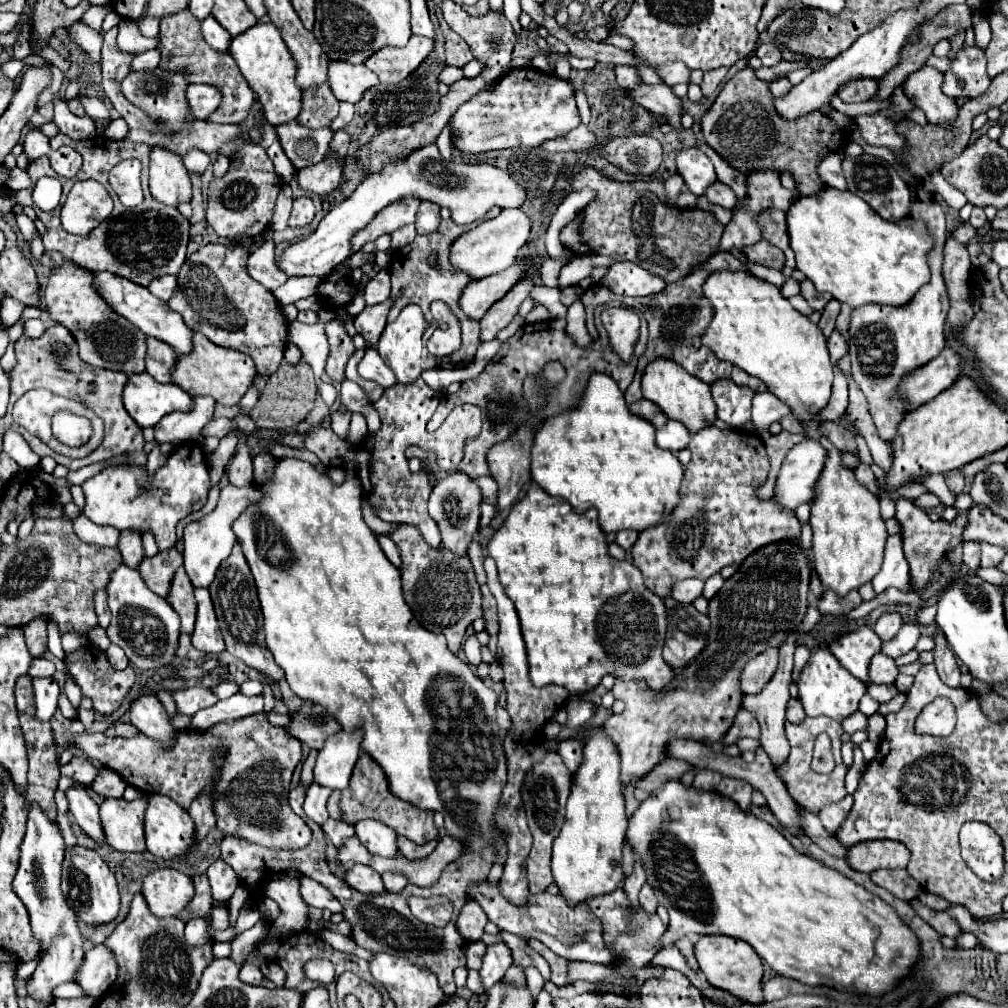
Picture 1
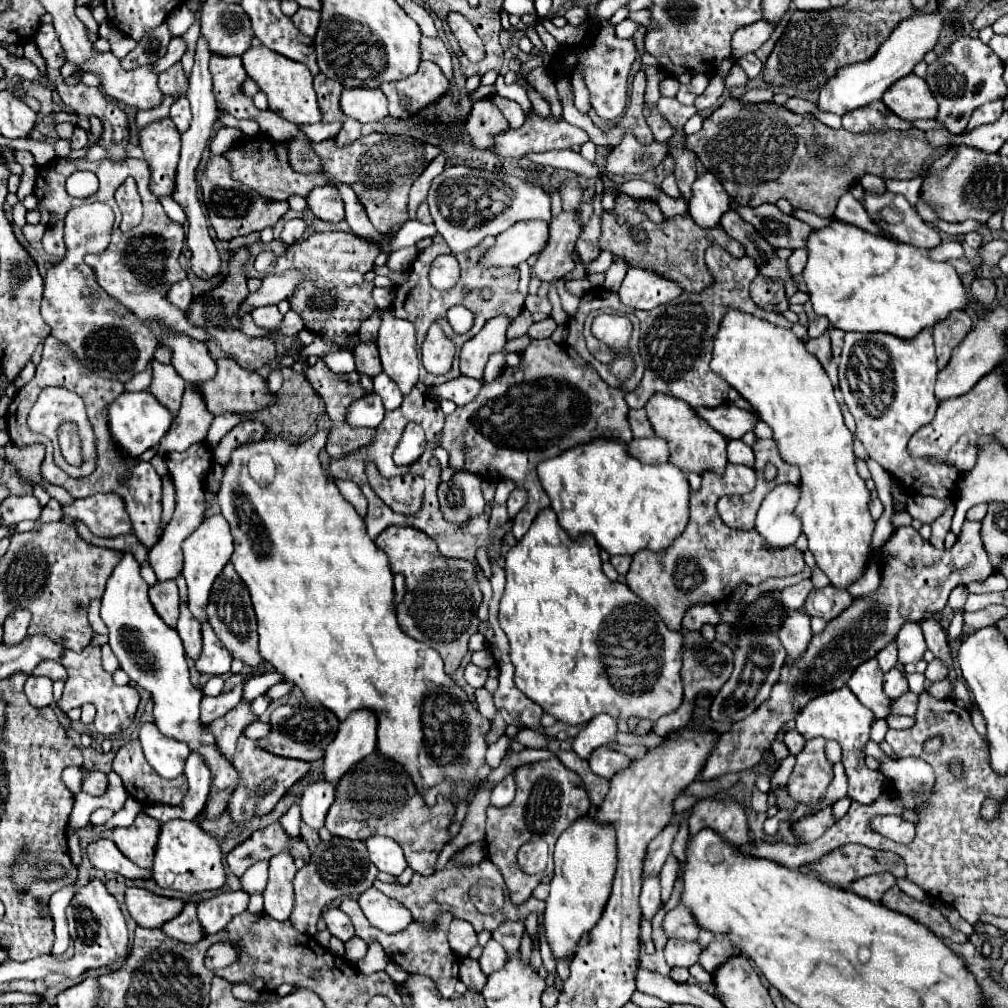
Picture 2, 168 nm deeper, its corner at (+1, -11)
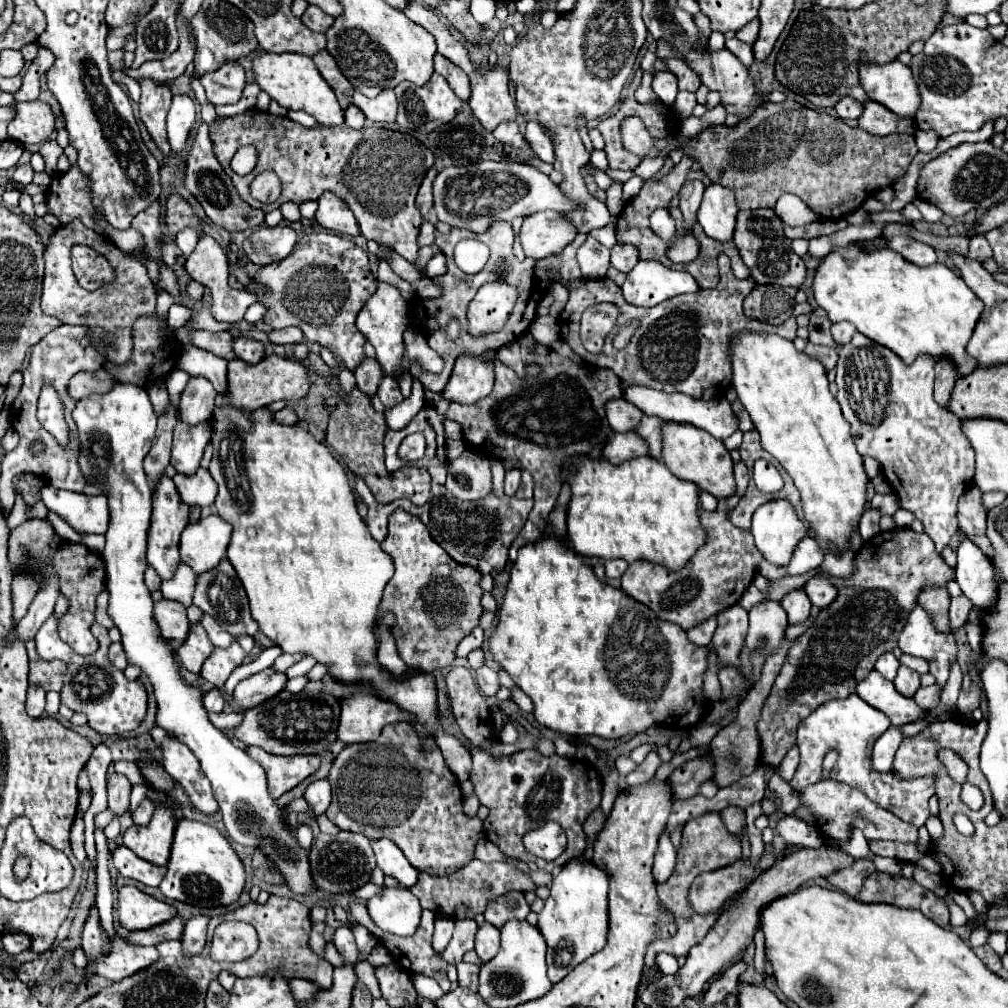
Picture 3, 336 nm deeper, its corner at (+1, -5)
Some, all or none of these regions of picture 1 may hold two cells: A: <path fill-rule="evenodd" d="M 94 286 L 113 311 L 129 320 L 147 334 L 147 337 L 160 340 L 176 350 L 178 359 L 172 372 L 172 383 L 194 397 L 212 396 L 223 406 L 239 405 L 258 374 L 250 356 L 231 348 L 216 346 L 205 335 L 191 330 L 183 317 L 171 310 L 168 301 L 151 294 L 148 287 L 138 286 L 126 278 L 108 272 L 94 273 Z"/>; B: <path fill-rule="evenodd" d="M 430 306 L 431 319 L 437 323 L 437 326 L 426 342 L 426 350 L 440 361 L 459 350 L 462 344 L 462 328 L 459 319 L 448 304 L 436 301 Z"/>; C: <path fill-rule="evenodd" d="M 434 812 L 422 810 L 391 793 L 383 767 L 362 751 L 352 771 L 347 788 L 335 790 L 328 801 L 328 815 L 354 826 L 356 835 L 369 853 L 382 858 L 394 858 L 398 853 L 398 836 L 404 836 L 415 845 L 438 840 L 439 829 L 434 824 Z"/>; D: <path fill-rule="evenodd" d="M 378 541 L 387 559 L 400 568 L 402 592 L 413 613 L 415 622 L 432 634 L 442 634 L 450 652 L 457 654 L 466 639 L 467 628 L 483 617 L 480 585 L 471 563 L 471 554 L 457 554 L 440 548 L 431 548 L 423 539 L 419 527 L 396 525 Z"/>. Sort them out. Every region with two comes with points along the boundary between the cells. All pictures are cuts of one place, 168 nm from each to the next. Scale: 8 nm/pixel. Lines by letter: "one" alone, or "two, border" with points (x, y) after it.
A: two, border (194, 332), (191, 337), (193, 349), (184, 356), (182, 354), (178, 355)
B: one
C: two, border (353, 825), (366, 818), (379, 819), (398, 835)
D: two, border (386, 534), (398, 549), (401, 560), (400, 567)

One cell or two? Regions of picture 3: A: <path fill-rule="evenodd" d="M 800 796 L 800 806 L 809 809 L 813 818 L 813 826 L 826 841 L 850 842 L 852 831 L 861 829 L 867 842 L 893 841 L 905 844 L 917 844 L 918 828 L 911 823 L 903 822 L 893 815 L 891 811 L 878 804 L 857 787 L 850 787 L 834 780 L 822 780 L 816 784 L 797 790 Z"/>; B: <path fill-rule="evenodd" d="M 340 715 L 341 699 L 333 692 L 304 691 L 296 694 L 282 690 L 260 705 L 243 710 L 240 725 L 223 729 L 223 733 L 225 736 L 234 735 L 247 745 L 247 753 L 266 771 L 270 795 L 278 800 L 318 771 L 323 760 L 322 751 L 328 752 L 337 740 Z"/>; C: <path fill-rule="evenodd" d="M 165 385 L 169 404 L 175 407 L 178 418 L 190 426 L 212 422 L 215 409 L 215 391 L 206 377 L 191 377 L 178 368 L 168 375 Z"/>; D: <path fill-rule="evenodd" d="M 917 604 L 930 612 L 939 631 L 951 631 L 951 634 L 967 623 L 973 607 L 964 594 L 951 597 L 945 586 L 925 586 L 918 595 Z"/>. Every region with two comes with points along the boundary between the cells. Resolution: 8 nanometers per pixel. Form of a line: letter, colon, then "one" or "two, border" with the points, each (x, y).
A: one
B: two, border (247, 746), (254, 745), (267, 752), (279, 755), (318, 754), (321, 756)
C: two, border (191, 377), (180, 394), (178, 412)
D: two, border (952, 597), (948, 607), (950, 630)

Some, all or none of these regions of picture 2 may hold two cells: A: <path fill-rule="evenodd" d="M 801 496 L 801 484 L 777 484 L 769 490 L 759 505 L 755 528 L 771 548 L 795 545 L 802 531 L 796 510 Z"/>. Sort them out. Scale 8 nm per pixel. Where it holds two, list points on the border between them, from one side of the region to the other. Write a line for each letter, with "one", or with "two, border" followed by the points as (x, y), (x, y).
A: one

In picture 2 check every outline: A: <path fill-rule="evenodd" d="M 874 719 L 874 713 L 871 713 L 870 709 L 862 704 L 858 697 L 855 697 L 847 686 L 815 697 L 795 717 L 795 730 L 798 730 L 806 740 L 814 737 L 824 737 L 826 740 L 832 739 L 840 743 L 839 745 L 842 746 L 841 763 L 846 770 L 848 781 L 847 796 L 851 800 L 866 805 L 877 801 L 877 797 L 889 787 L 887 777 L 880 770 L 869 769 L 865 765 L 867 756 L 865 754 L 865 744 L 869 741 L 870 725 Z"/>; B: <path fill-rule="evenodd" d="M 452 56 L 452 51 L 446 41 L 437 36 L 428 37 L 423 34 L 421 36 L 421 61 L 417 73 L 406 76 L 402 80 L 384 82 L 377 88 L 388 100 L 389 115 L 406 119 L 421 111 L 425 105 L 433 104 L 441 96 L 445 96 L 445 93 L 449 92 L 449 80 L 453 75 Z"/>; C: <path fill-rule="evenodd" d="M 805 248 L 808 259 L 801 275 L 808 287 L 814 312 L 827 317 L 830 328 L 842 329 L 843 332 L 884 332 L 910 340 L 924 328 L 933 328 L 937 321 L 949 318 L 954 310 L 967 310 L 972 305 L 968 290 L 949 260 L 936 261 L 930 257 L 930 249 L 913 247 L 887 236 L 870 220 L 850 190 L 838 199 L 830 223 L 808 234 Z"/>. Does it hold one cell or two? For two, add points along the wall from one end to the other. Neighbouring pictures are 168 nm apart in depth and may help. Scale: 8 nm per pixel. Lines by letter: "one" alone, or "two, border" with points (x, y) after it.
A: one
B: two, border (421, 60), (431, 60), (449, 79)
C: two, border (833, 218), (838, 218), (849, 224), (856, 224), (874, 233), (886, 235)

